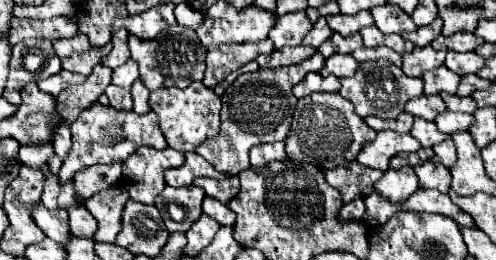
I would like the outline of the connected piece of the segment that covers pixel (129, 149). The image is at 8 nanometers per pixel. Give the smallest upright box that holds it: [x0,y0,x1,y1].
[58,103,168,183]

